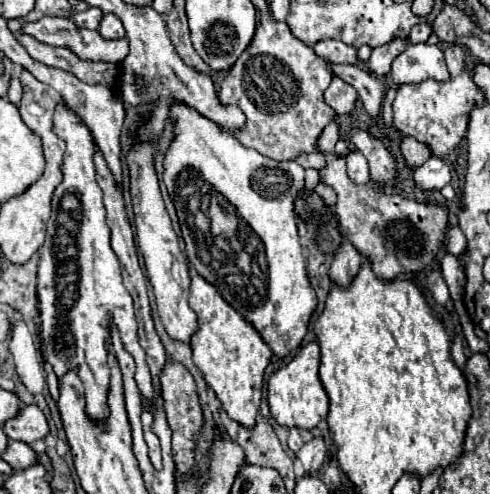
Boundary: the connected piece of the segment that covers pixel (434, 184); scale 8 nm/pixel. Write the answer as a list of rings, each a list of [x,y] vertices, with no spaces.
[[[431,157],[421,167],[411,169],[411,175],[415,181],[415,189],[423,191],[425,195],[431,195],[433,191],[443,189],[451,179],[449,167],[439,157]]]

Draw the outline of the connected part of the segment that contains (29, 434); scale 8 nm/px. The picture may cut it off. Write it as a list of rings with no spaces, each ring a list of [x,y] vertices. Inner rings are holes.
[[[25,405],[19,409],[17,417],[9,419],[3,425],[3,431],[9,439],[33,443],[37,439],[43,439],[49,433],[49,425],[37,405]]]

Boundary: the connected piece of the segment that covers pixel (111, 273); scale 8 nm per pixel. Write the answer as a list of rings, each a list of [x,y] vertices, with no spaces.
[[[59,103],[53,115],[55,133],[67,143],[63,155],[63,181],[55,189],[51,199],[51,217],[47,223],[47,239],[39,249],[39,271],[37,271],[37,297],[39,297],[39,311],[43,307],[43,335],[41,335],[41,349],[43,359],[49,363],[57,375],[63,379],[63,373],[69,373],[75,367],[79,379],[85,387],[85,415],[95,421],[103,423],[109,417],[107,409],[107,393],[109,393],[109,339],[111,339],[111,325],[117,327],[123,347],[131,353],[137,363],[135,369],[135,383],[139,387],[141,397],[145,399],[147,407],[141,413],[145,441],[149,445],[149,457],[155,469],[161,465],[161,447],[159,437],[153,433],[151,425],[155,421],[153,403],[155,403],[155,389],[151,381],[151,371],[147,369],[147,355],[139,345],[137,337],[137,321],[131,295],[127,293],[121,277],[119,259],[111,249],[111,231],[105,219],[105,205],[103,193],[97,185],[95,173],[95,143],[89,127],[81,121],[81,117],[69,109],[65,103]]]

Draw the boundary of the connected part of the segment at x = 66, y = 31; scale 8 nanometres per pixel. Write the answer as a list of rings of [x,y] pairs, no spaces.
[[[43,17],[37,23],[23,23],[23,31],[41,43],[67,47],[83,61],[121,63],[129,53],[129,43],[125,37],[107,41],[99,31],[79,29],[65,17]]]

